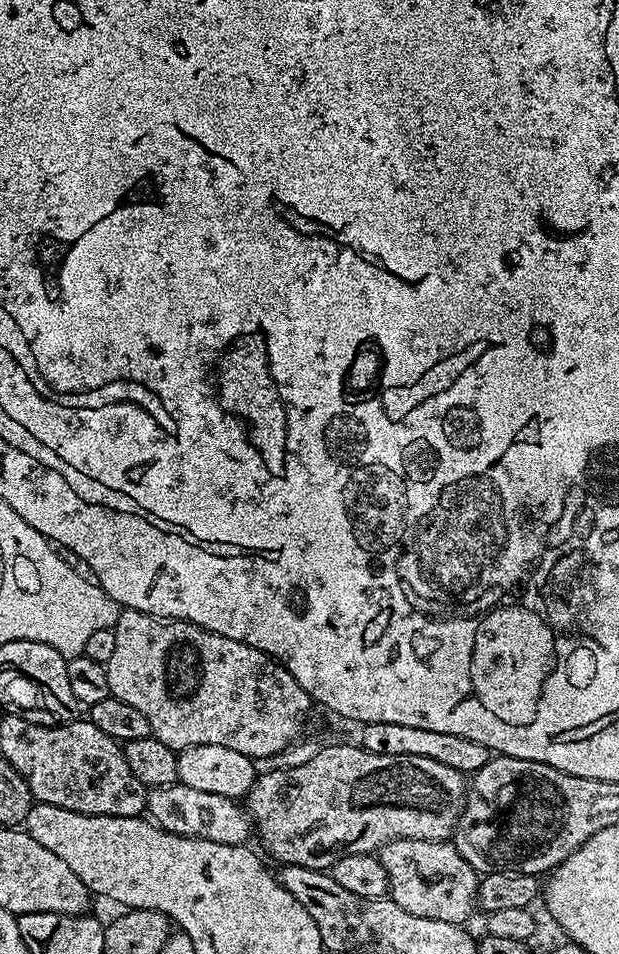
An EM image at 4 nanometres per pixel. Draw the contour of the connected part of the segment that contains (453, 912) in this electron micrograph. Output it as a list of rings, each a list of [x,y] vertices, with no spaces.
[[[392,840],[378,853],[386,866],[390,898],[406,914],[434,918],[438,922],[463,925],[478,904],[478,874],[458,854],[455,843],[442,840]]]

